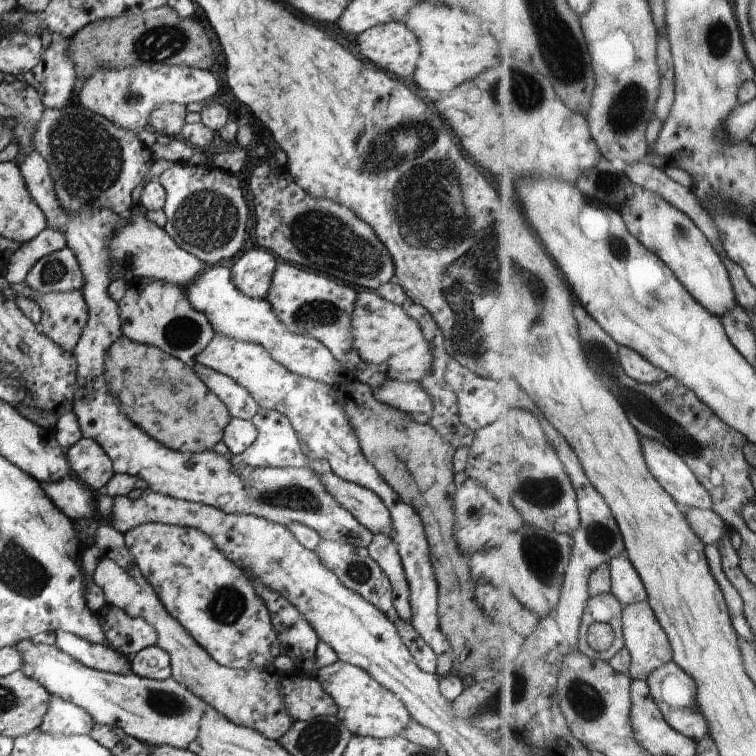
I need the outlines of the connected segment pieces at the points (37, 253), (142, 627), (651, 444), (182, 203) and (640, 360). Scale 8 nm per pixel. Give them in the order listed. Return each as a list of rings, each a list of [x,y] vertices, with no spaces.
[[[47,226],[31,241],[17,247],[2,274],[11,285],[24,283],[35,262],[51,252],[62,250],[66,246],[67,242],[61,231]]]
[[[104,605],[96,617],[108,646],[129,659],[143,648],[156,645],[157,632],[142,617],[132,618],[111,605]]]
[[[644,436],[645,453],[656,478],[686,506],[712,509],[715,503],[711,490],[678,451],[665,442]]]
[[[176,163],[172,168],[164,171],[158,179],[167,192],[167,199],[163,206],[167,218],[164,230],[182,250],[193,254],[194,257],[205,262],[206,266],[220,265],[241,254],[240,248],[244,244],[244,230],[246,230],[250,210],[248,210],[248,203],[244,200],[244,194],[236,176],[212,164],[191,164],[190,166]]]
[[[621,345],[621,348],[623,363],[628,374],[640,382],[656,384],[664,382],[671,377],[667,370],[656,366],[649,358],[640,354],[636,349],[626,345]]]

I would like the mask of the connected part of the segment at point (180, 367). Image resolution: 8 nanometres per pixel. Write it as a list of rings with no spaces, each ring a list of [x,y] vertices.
[[[124,336],[117,338],[106,351],[105,379],[110,384],[110,394],[115,396],[122,414],[164,446],[193,453],[212,450],[217,442],[223,440],[224,427],[232,417],[227,406],[198,378],[195,370],[175,356],[166,354],[161,348]]]

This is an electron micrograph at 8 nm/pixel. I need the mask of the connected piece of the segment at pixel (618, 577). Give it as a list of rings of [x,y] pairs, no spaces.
[[[622,554],[611,563],[614,581],[612,593],[627,606],[648,601],[650,598],[649,587],[634,561],[627,554]]]

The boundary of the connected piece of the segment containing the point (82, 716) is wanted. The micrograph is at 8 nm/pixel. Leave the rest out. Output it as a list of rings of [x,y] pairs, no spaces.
[[[53,696],[47,713],[37,729],[51,735],[88,735],[93,726],[93,718],[86,710]]]

